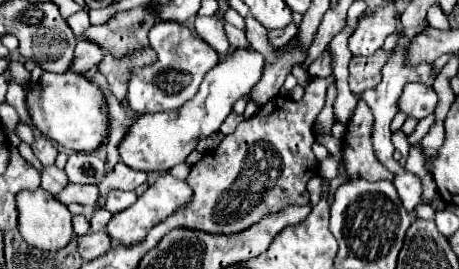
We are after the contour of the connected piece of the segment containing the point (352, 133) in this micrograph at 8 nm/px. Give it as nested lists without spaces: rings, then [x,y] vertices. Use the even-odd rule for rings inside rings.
[[[360,102],[344,136],[344,158],[348,178],[366,178],[366,180],[392,180],[392,172],[388,172],[374,156],[370,130],[372,130],[372,112]]]

